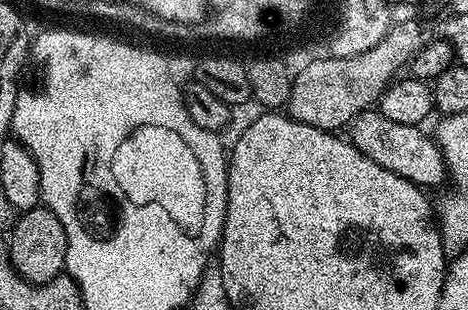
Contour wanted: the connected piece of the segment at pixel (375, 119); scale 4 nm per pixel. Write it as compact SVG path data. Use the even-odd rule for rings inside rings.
M377 109L362 111L349 125L349 142L369 161L377 161L381 169L389 169L389 173L397 173L397 177L405 177L410 183L430 189L448 178L447 163L443 159L442 149L436 140L423 132L422 126L401 125L401 121L389 121Z

